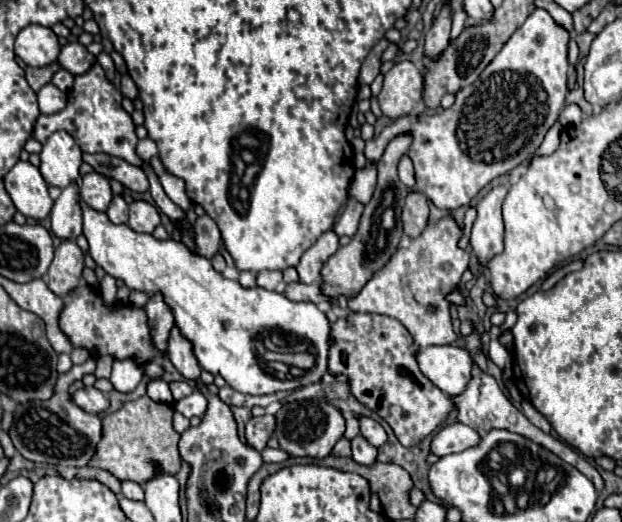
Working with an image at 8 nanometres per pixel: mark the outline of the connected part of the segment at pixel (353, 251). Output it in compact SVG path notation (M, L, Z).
M397 136L389 142L389 146L385 148L383 158L377 164L377 186L373 192L371 202L365 206L361 222L359 222L359 230L355 232L355 236L351 238L351 242L347 246L341 246L323 266L321 276L325 280L325 288L323 292L329 296L355 296L365 282L377 272L381 270L389 258L395 254L399 240L403 236L403 224L401 224L401 196L397 190L399 184L399 176L397 176L397 164L401 160L401 156L407 154L411 144L411 136Z

